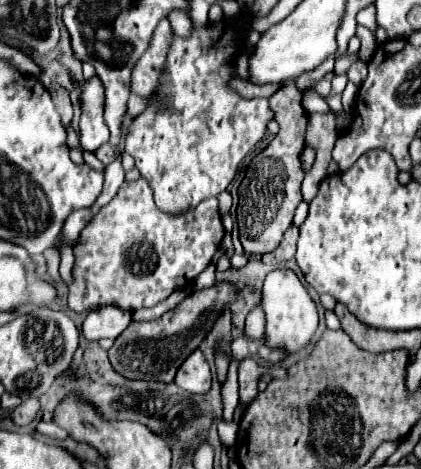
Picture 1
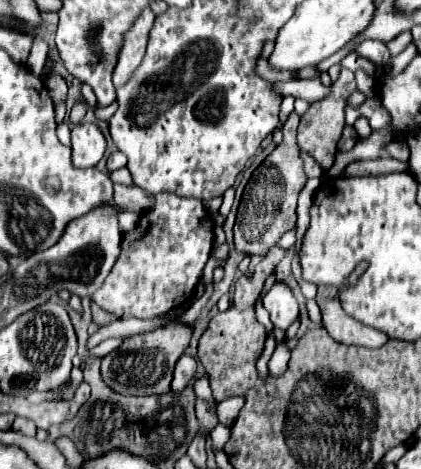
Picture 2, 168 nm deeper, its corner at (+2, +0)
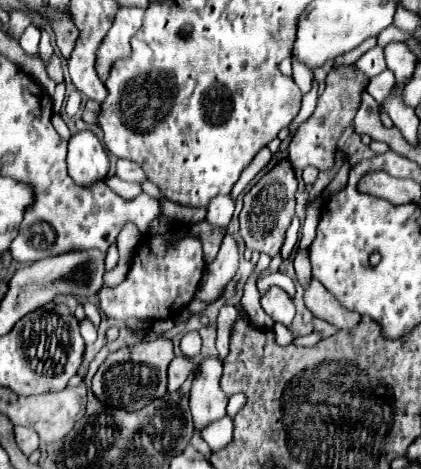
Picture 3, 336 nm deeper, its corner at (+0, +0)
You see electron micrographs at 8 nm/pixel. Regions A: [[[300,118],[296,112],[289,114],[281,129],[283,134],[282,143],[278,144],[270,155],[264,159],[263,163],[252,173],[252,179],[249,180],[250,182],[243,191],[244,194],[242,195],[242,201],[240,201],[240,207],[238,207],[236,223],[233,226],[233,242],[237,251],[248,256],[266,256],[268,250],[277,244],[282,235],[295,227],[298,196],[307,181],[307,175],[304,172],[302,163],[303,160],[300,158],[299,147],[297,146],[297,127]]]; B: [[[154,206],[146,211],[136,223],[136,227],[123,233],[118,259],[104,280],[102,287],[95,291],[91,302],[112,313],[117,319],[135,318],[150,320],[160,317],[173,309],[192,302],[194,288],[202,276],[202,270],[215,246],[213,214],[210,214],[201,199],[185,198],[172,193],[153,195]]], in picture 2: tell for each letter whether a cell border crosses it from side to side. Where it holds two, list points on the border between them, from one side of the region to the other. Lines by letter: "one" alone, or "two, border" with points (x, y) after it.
A: one
B: one

